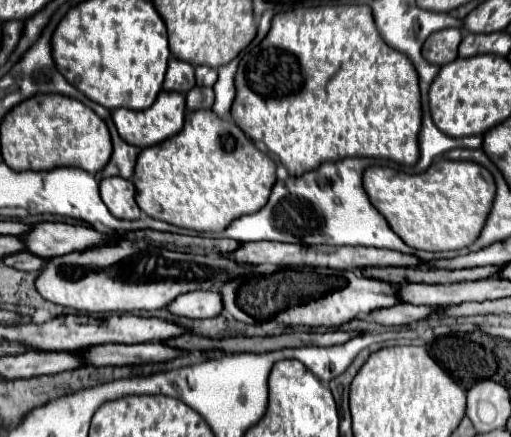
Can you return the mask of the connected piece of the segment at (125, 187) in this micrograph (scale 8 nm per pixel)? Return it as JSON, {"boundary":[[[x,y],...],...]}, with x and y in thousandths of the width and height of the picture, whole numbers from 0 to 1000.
{"boundary":[[[250,410],[196,414],[196,451],[231,501],[270,501],[278,487],[262,460],[262,423]]]}

